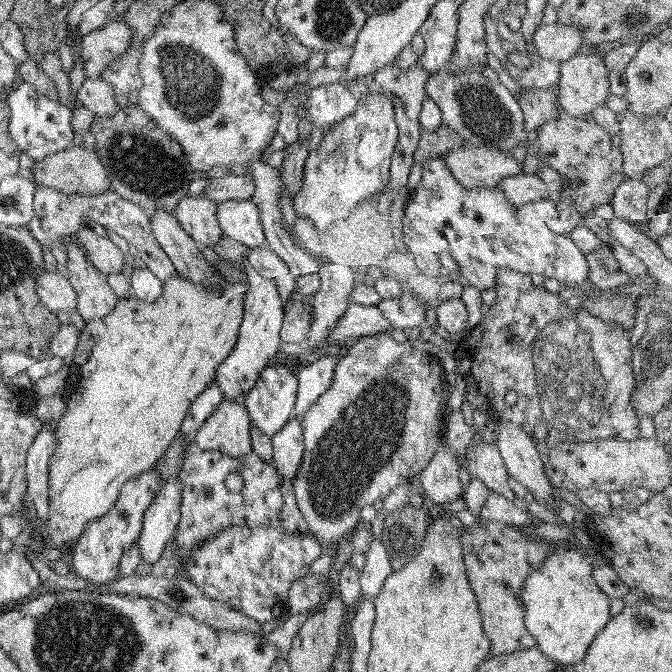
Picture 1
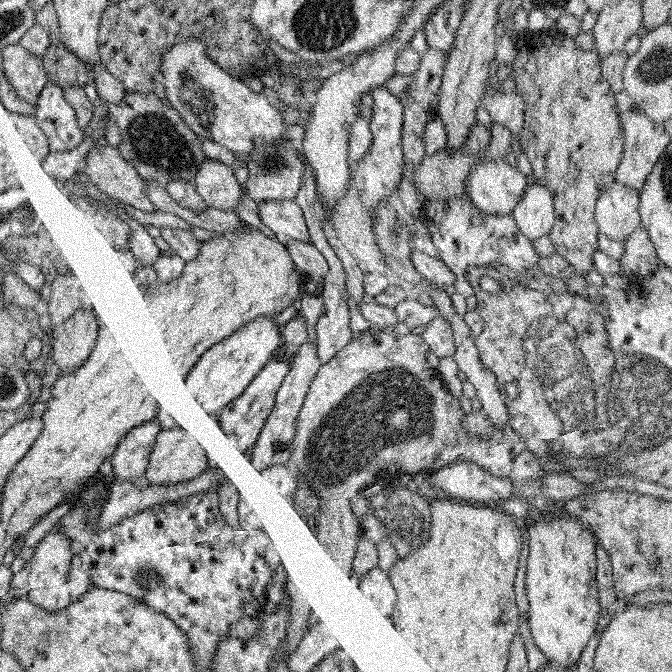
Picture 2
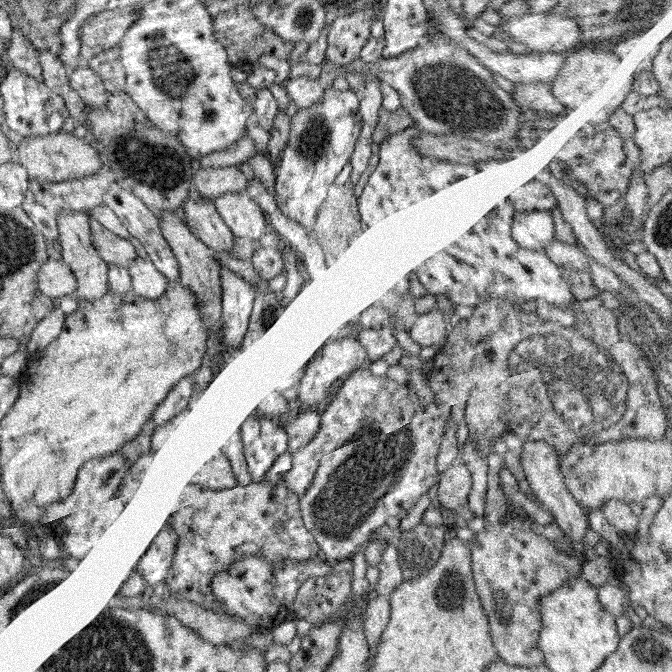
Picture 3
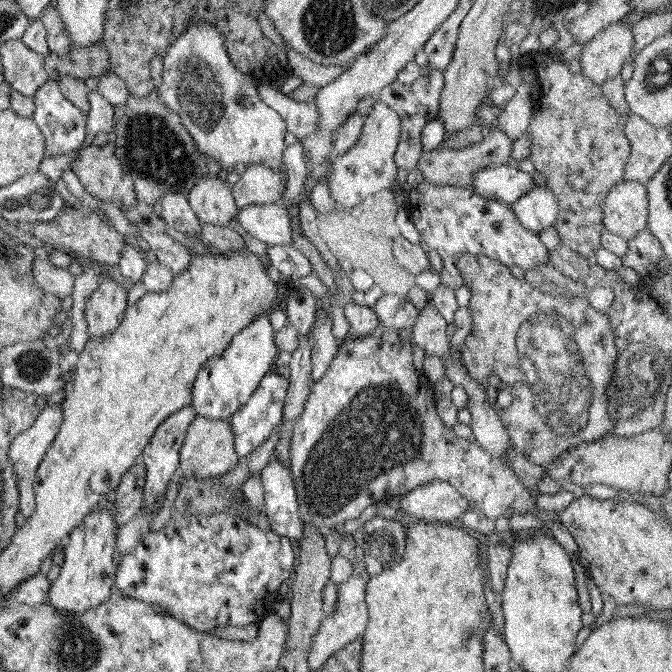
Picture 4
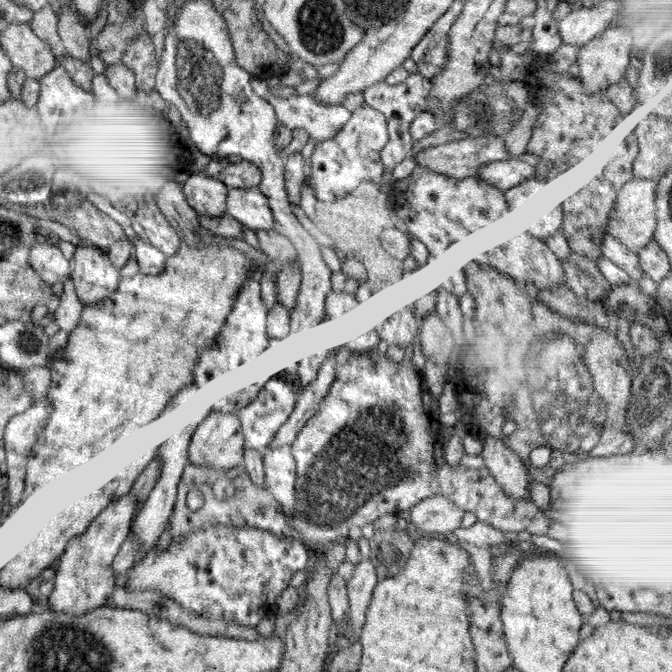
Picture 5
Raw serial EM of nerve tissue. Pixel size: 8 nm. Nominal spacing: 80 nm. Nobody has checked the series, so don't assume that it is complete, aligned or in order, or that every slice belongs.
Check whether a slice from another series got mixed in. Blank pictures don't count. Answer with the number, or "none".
none

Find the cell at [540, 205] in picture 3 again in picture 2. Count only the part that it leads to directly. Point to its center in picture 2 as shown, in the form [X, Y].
[492, 188]

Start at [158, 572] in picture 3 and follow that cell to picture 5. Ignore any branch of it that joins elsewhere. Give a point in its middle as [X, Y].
[150, 521]

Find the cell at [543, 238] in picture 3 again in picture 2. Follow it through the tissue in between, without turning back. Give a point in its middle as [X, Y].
[534, 214]

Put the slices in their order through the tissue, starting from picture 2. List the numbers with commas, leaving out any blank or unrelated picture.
2, 4, 5, 1, 3

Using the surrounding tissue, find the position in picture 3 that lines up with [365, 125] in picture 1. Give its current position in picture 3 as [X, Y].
[333, 116]

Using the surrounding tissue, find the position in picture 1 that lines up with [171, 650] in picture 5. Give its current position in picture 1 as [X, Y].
[188, 640]

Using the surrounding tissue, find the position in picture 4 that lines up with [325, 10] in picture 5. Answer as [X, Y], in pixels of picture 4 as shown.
[336, 9]

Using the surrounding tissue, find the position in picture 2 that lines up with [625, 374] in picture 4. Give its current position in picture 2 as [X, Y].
[630, 380]

